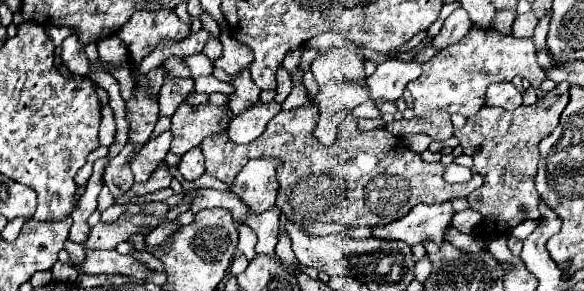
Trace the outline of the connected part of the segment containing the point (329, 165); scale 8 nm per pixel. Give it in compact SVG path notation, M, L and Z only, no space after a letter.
M298 107L292 111L280 111L268 123L264 135L260 135L260 139L254 139L252 143L246 143L246 145L236 145L236 143L228 141L226 131L220 131L220 135L216 135L216 139L204 139L204 143L200 145L202 153L206 157L206 173L220 181L232 183L234 177L240 173L240 169L250 159L278 157L278 159L282 159L282 165L278 167L280 191L278 191L276 207L292 223L306 225L306 223L322 221L322 223L342 223L348 227L358 227L358 225L372 227L372 225L392 223L392 221L404 217L418 203L434 205L434 203L446 203L452 197L468 197L468 193L474 191L476 187L480 187L484 181L482 175L476 173L468 183L450 185L444 181L446 167L442 163L424 163L418 153L404 149L400 145L400 139L386 129L360 132L357 128L357 119L352 115L348 115L339 125L341 132L338 131L336 143L332 143L330 147L316 141L314 129L316 129L316 107Z

